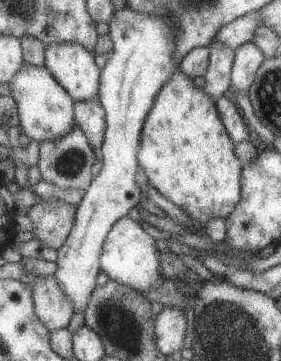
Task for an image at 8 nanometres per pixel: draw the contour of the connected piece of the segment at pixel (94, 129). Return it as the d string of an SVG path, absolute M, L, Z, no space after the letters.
M78 100L75 103L75 121L89 137L97 158L104 161L103 145L108 129L107 113L102 102L98 100Z

